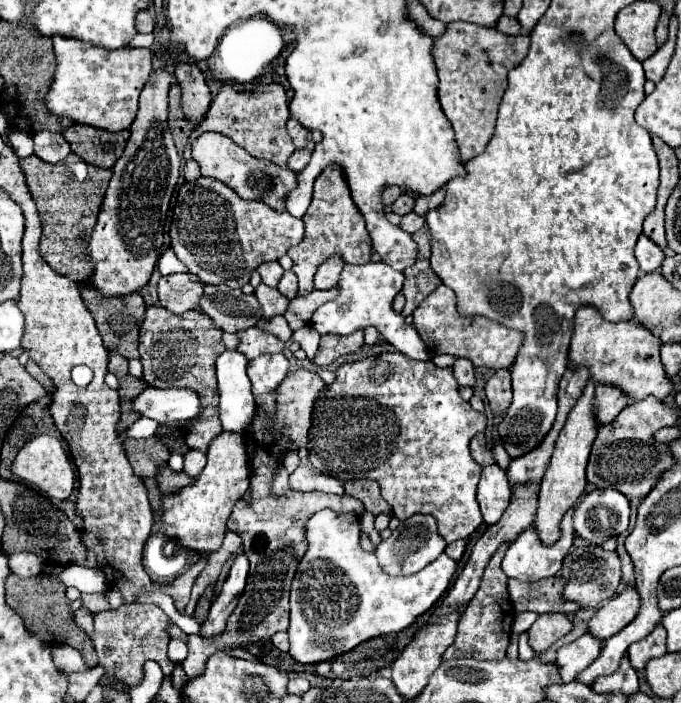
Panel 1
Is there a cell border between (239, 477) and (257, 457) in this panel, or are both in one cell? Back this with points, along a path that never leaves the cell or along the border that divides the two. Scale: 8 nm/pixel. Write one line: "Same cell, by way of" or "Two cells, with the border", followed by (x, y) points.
Two cells, with the border (243, 433), (244, 443), (246, 444), (247, 462), (249, 465), (250, 472), (249, 487)

